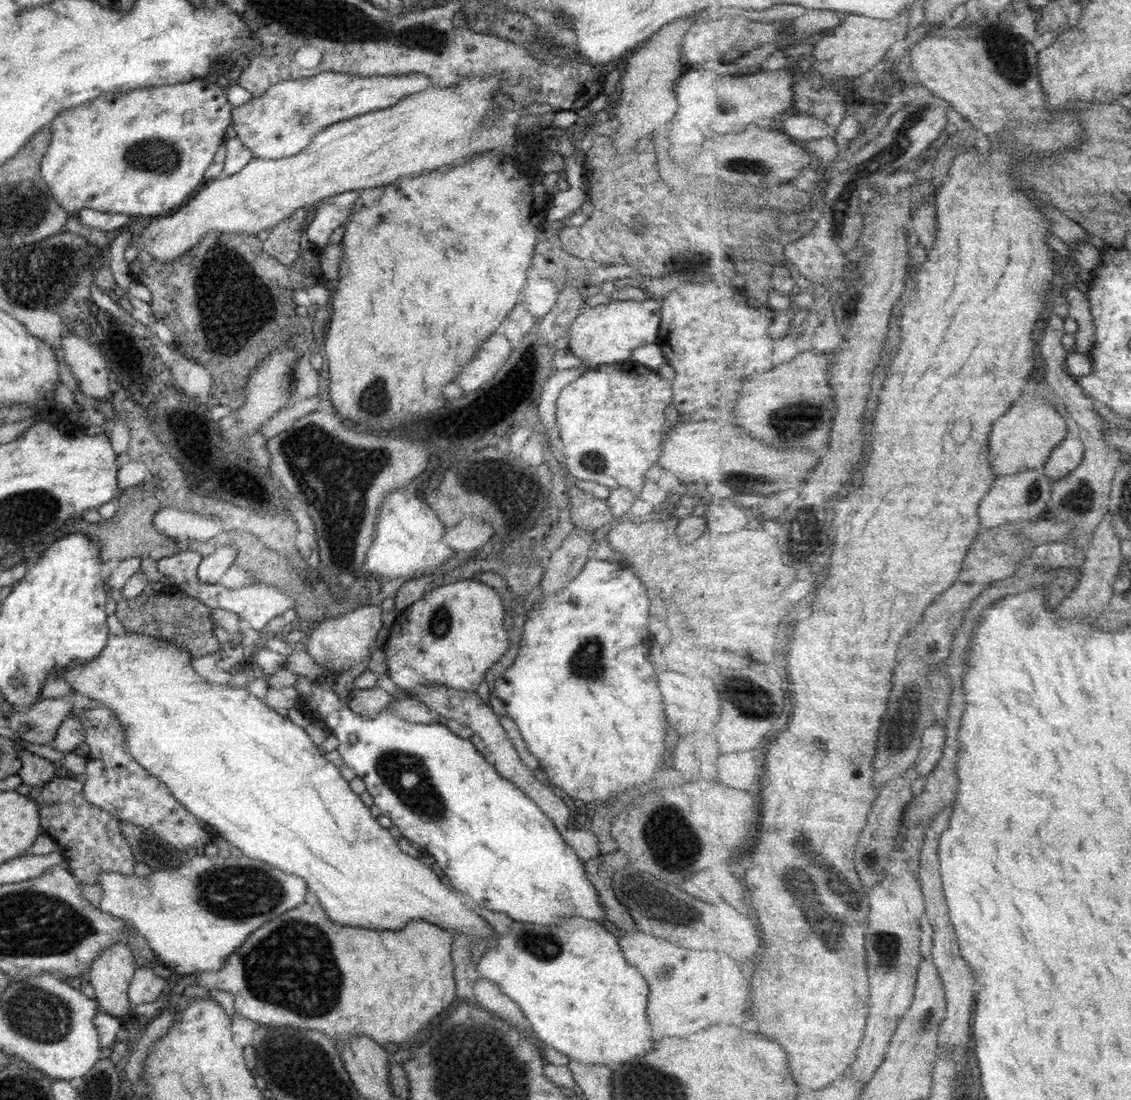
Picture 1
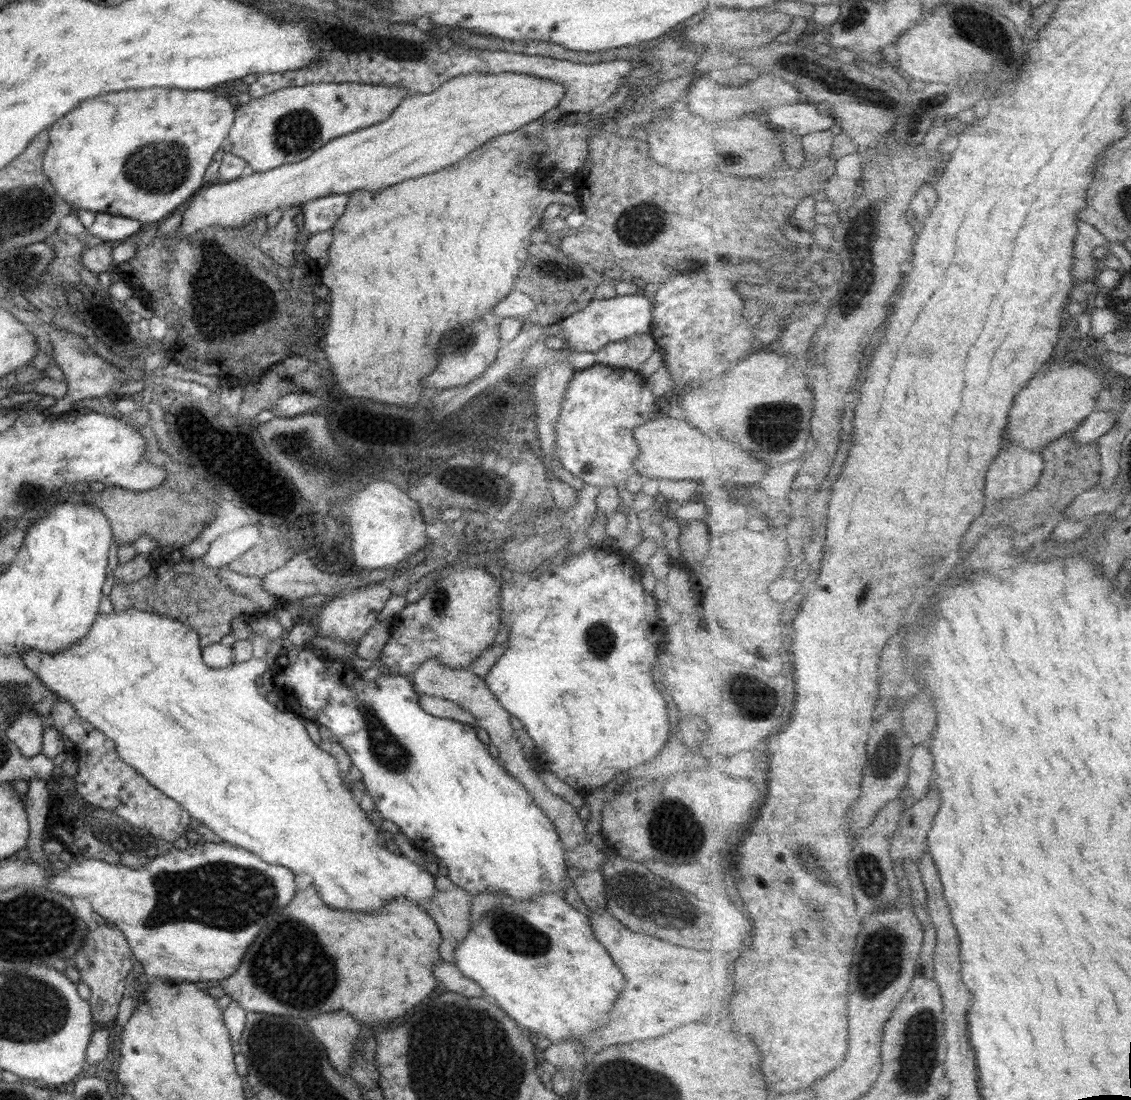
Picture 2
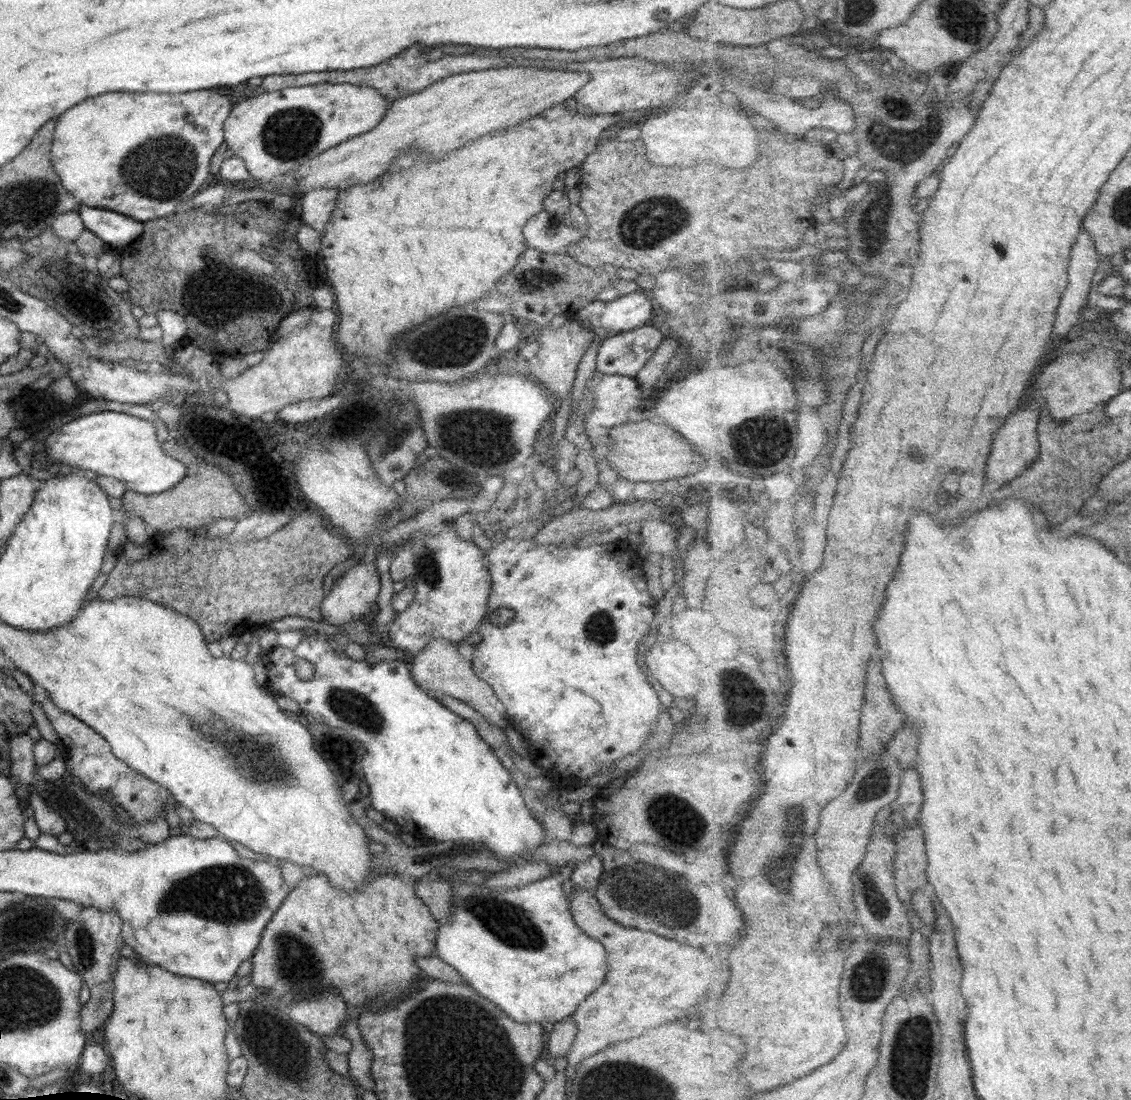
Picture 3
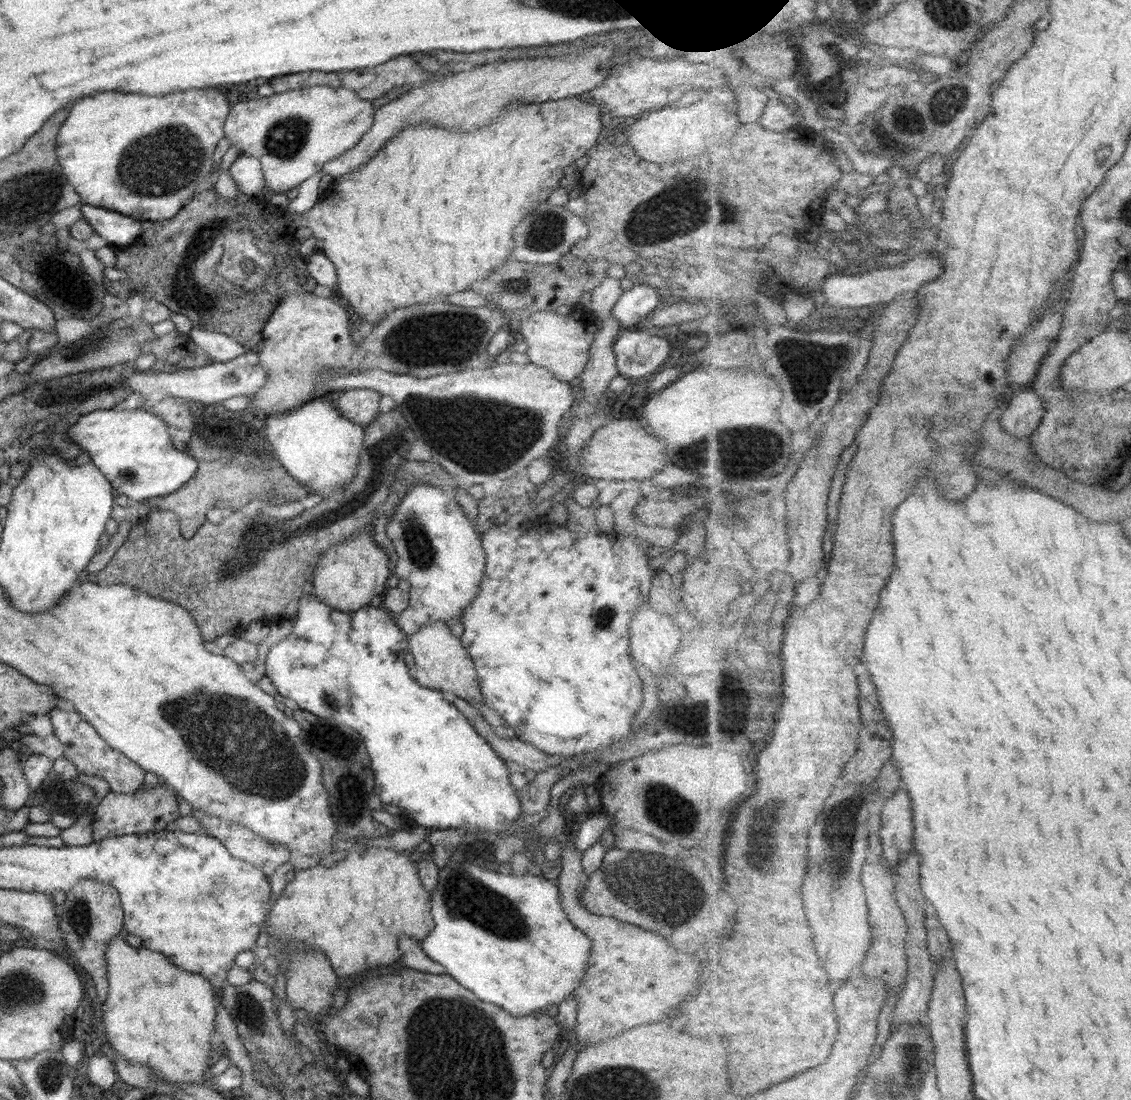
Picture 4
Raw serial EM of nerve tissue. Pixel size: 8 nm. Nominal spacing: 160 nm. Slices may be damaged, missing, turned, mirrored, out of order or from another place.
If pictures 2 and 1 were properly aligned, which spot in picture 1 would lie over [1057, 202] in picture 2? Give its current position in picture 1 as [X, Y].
[1054, 207]

